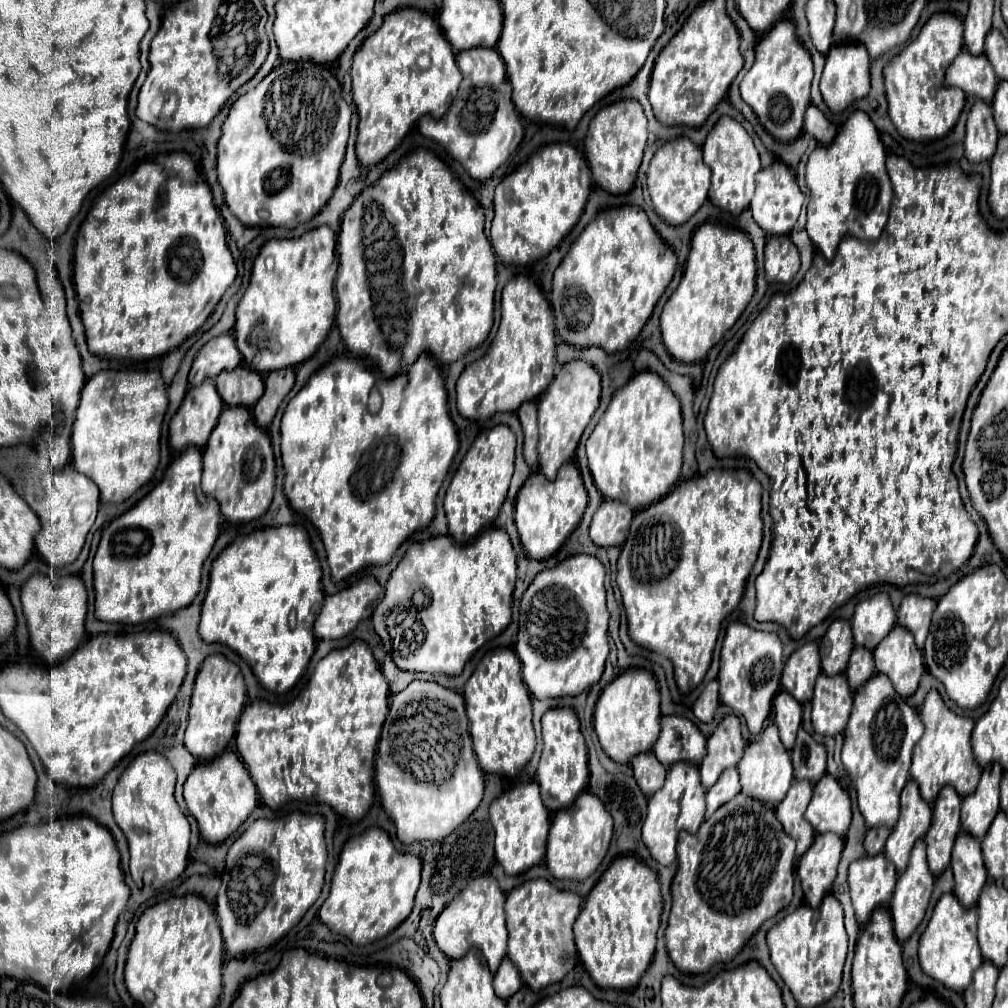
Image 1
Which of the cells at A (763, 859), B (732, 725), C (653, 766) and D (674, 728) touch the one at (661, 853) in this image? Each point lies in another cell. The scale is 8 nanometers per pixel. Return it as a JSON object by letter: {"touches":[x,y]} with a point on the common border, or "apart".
{"A":{"touches":[686,831]},"B":{"touches":[700,778]},"C":{"touches":[662,784]},"D":{"touches":[684,761]}}

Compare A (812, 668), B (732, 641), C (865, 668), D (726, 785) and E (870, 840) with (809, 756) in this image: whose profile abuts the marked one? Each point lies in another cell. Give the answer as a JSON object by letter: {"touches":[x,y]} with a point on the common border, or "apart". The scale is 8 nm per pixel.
{"A":"apart","B":"apart","C":"apart","D":"apart","E":"apart"}

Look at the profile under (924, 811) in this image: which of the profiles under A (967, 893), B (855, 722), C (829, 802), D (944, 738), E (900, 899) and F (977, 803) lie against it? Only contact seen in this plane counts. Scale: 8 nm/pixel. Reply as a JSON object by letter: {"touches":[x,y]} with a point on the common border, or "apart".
{"A":"apart","B":{"touches":[899,804]},"C":"apart","D":{"touches":[919,791]},"E":{"touches":[910,854]},"F":"apart"}

